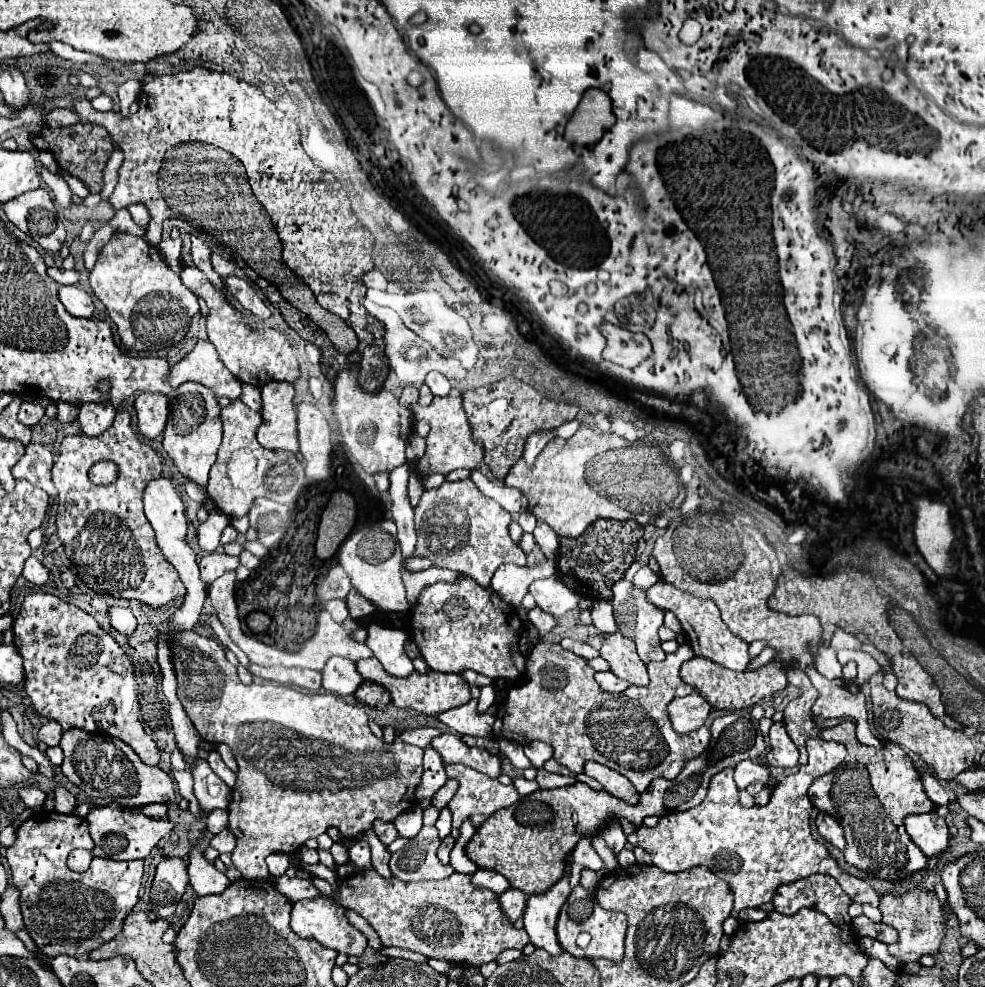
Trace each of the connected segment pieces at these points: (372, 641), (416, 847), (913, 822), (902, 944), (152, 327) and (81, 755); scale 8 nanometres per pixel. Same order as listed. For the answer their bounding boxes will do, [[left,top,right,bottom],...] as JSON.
[[367,624,415,678],[389,826,455,880],[905,812,949,856],[879,888,953,964],[89,232,199,350],[59,728,175,808]]

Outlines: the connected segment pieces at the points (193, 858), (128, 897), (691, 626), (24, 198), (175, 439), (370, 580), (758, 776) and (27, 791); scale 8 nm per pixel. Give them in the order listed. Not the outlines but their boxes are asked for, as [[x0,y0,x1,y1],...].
[[189,820,229,896],[7,812,143,958],[649,580,751,672],[1,188,65,252],[163,382,221,486],[337,518,409,612],[735,760,771,790],[19,787,46,809]]

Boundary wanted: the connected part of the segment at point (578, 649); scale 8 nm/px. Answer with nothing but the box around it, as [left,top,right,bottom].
[563,638,599,660]

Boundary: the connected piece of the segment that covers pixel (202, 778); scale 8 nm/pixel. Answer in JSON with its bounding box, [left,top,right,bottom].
[191,760,231,814]

